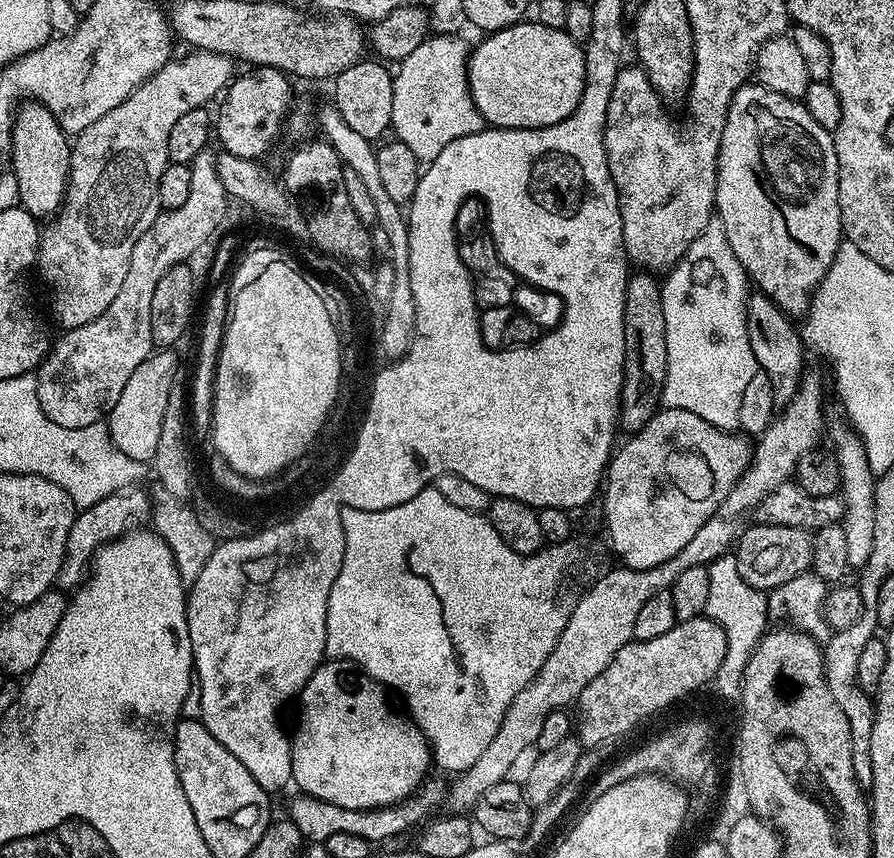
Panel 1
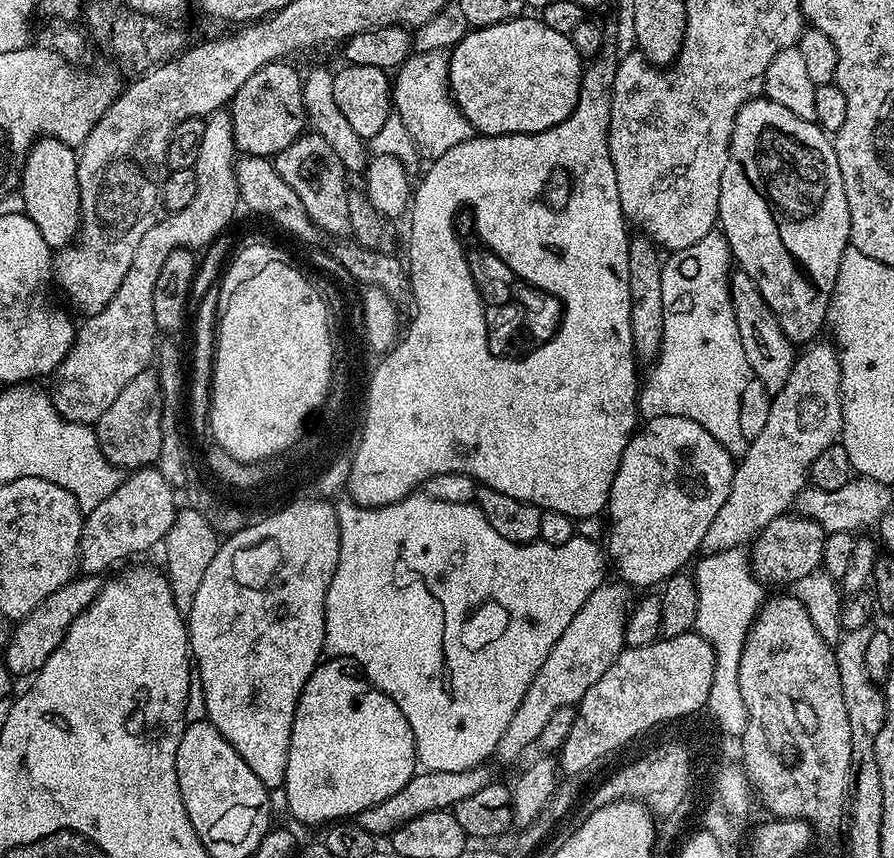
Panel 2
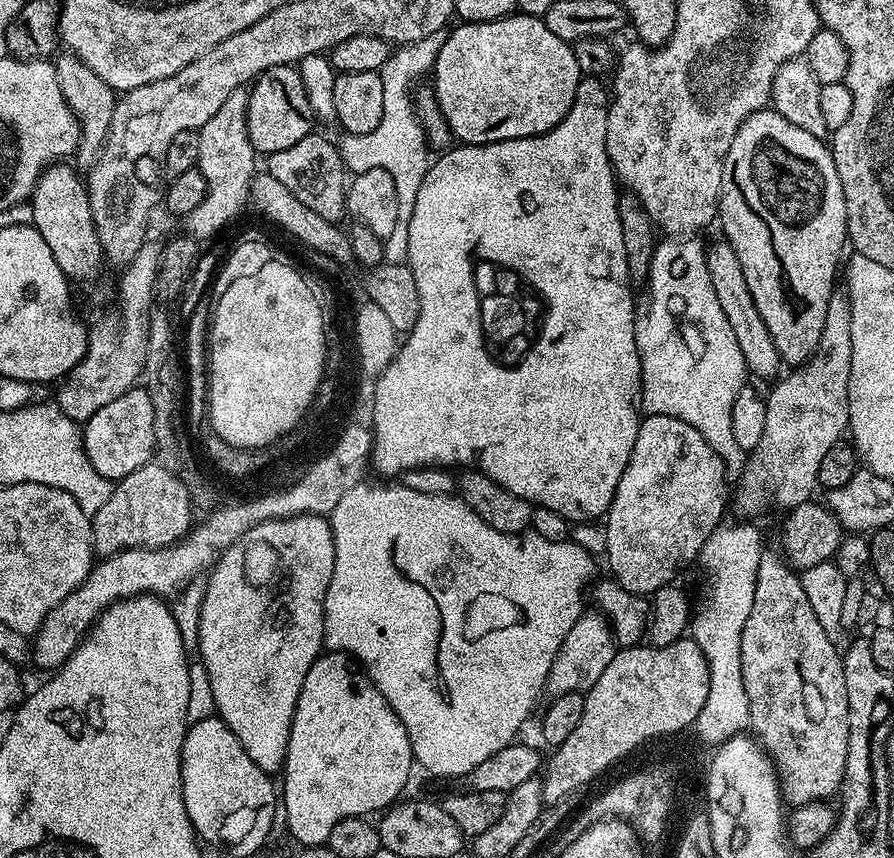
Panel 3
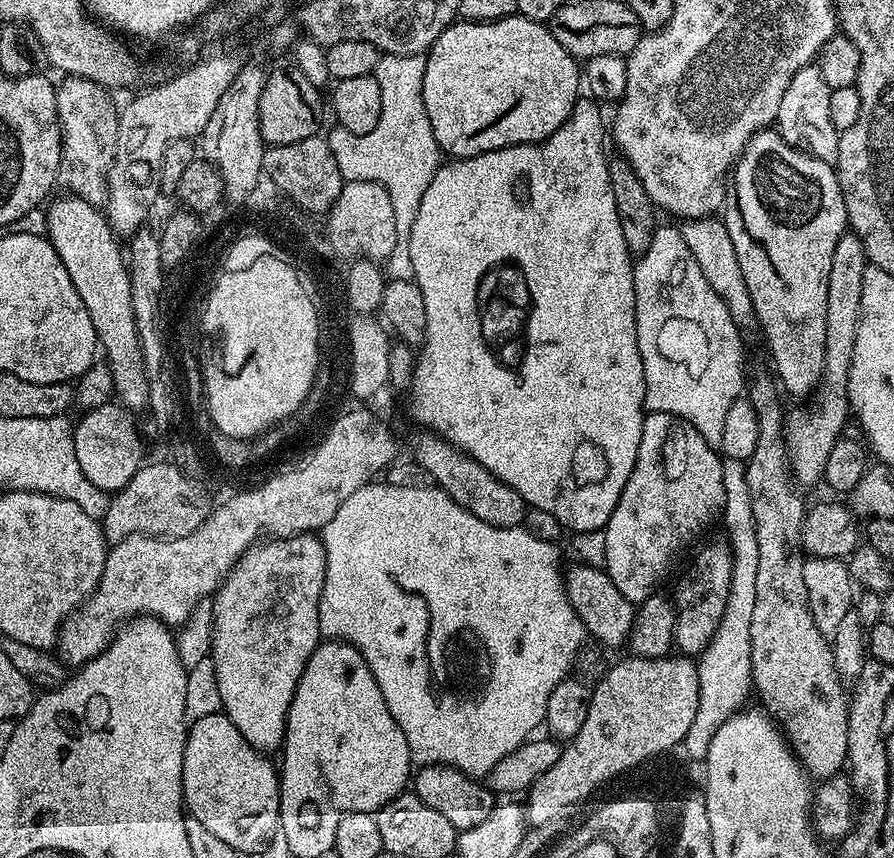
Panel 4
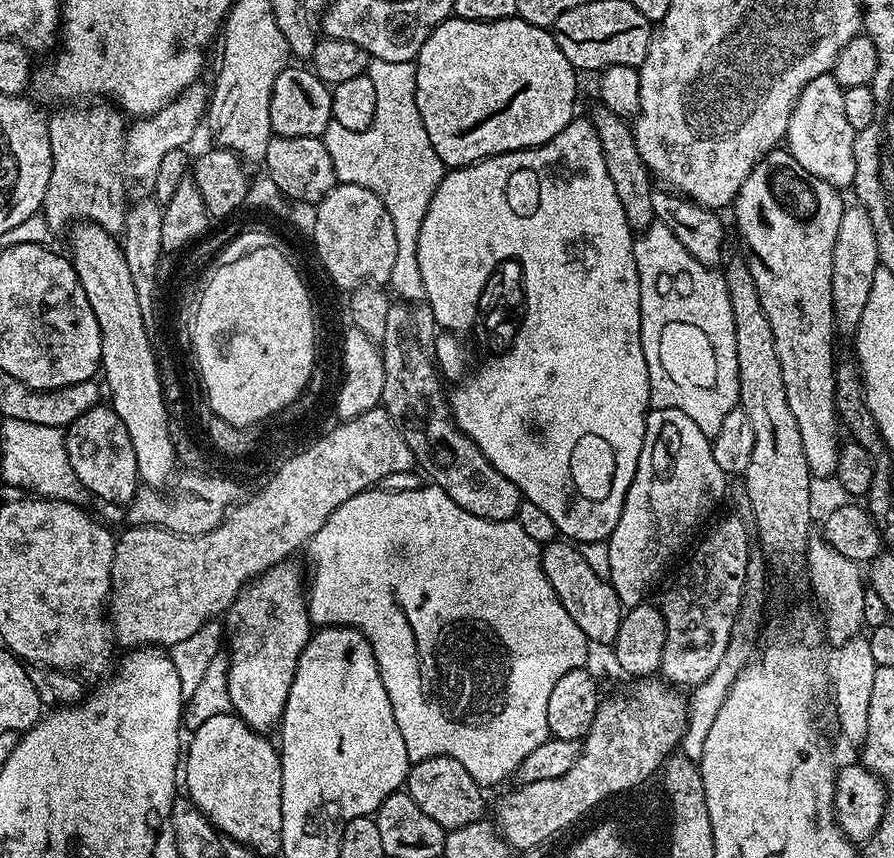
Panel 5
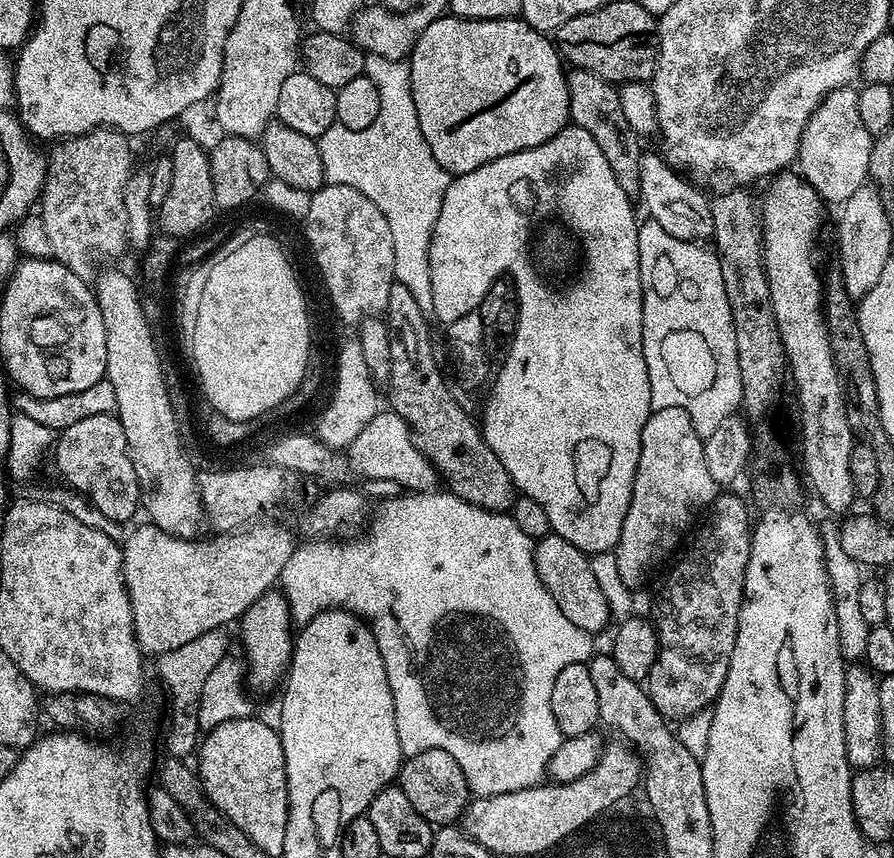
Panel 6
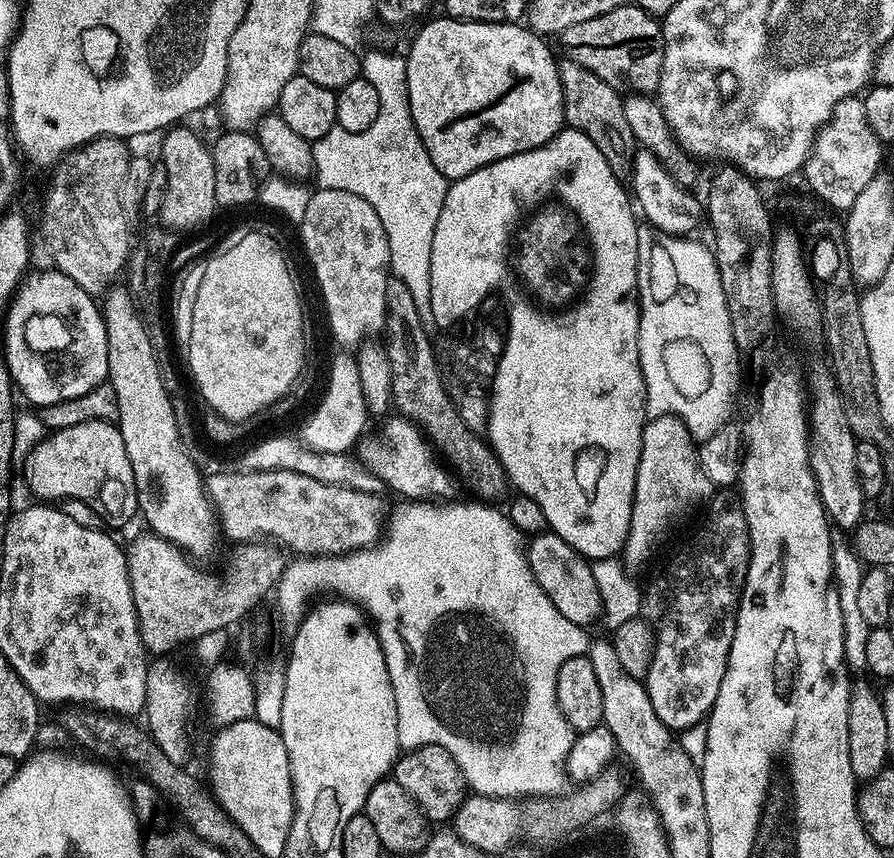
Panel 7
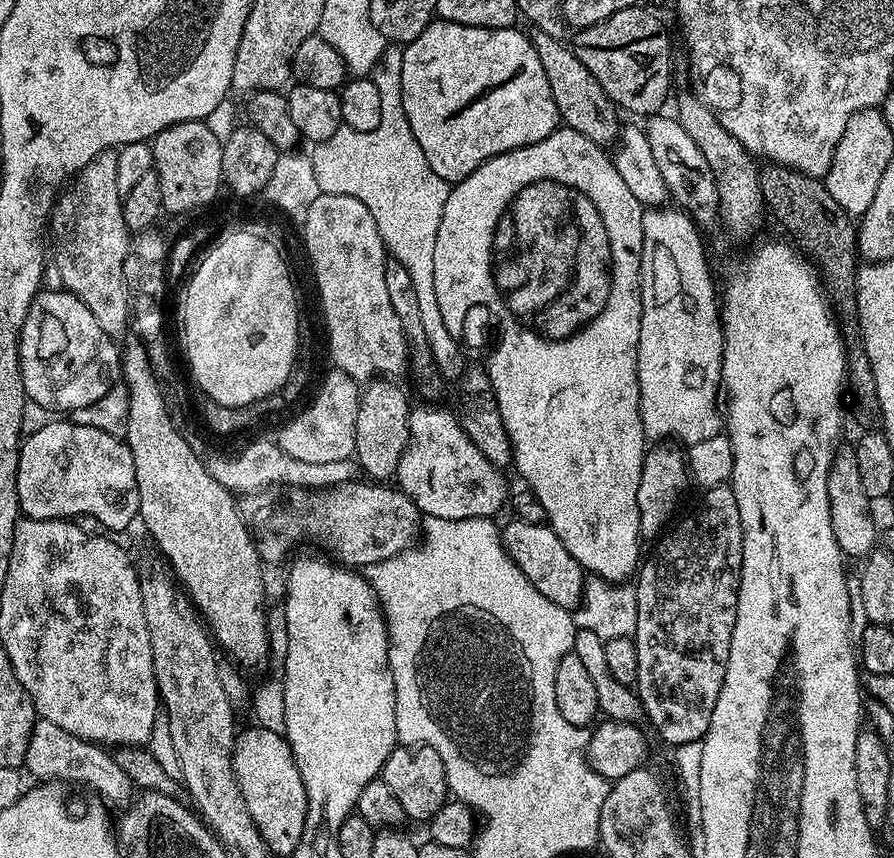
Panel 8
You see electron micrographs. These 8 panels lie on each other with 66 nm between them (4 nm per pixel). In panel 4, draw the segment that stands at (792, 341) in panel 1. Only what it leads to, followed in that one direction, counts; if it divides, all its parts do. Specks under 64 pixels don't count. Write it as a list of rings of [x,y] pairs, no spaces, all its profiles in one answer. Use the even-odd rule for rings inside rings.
[[[710,215],[685,220],[679,225],[679,230],[682,238],[686,238],[686,246],[690,246],[690,254],[694,254],[694,262],[702,266],[702,275],[706,277],[706,282],[710,282],[714,294],[724,300],[726,310],[730,310],[730,318],[737,328],[755,329],[754,302],[750,302],[750,290],[746,290],[746,278],[742,278],[742,266],[738,266],[738,254],[734,254],[734,242],[730,242],[730,230],[726,230],[723,219]]]

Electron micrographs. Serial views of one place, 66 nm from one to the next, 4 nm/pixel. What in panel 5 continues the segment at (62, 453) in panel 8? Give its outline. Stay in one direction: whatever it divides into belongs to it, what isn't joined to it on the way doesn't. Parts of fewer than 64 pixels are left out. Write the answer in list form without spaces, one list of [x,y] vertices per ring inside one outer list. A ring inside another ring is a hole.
[[[111,406],[86,410],[82,418],[68,425],[64,441],[70,466],[74,466],[74,474],[82,486],[86,486],[88,493],[108,504],[127,505],[138,487],[134,446],[130,446],[130,434],[126,434],[122,418],[118,418]]]

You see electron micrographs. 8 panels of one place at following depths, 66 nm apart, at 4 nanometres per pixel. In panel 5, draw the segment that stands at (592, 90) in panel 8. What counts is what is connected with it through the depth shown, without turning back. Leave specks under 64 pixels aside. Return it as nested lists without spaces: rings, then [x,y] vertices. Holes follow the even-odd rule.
[[[596,106],[590,113],[593,126],[602,142],[602,154],[606,158],[606,170],[610,173],[610,182],[614,182],[614,191],[618,193],[618,202],[622,202],[622,214],[626,214],[626,222],[633,233],[639,234],[650,225],[657,223],[654,214],[654,177],[648,171],[646,162],[642,162],[642,154],[638,154],[638,146],[632,137],[632,124],[614,110]]]

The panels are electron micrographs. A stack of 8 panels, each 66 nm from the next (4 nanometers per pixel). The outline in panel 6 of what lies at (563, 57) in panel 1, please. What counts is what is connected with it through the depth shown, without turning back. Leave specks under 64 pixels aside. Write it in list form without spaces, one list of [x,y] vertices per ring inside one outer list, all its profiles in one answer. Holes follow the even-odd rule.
[[[445,14],[440,16],[426,30],[422,30],[422,38],[414,46],[408,60],[410,70],[410,90],[414,94],[414,110],[418,112],[418,126],[422,130],[422,138],[426,138],[426,146],[430,146],[430,154],[453,177],[466,174],[470,170],[478,170],[478,166],[486,166],[486,162],[502,158],[506,154],[521,152],[527,148],[538,146],[542,142],[552,140],[569,123],[568,118],[568,77],[566,64],[555,43],[545,33],[534,30],[522,18],[510,20],[464,20],[460,16]]]

